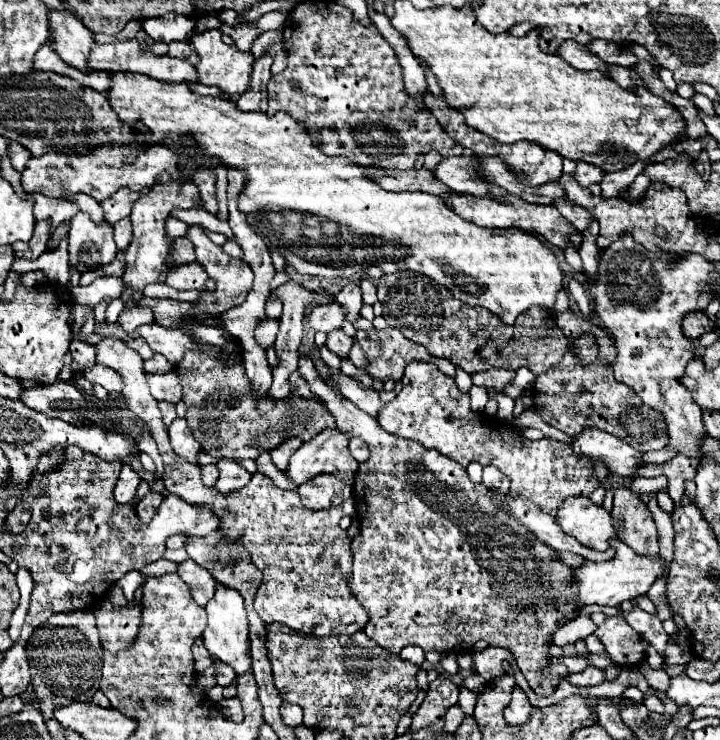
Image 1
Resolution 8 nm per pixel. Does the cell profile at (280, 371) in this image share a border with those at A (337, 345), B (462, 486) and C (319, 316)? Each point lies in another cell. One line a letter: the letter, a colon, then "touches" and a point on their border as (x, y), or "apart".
A: apart
B: touches (297, 362)
C: touches (322, 304)

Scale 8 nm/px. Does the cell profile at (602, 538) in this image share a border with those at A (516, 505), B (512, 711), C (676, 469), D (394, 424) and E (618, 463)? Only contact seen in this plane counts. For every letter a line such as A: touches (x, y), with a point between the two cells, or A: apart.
A: touches (578, 540)
B: apart
C: apart
D: touches (569, 497)
E: apart

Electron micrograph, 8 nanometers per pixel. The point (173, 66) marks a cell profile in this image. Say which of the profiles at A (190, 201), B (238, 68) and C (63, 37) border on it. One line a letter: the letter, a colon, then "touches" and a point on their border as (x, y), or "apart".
A: apart
B: touches (196, 73)
C: touches (87, 58)

